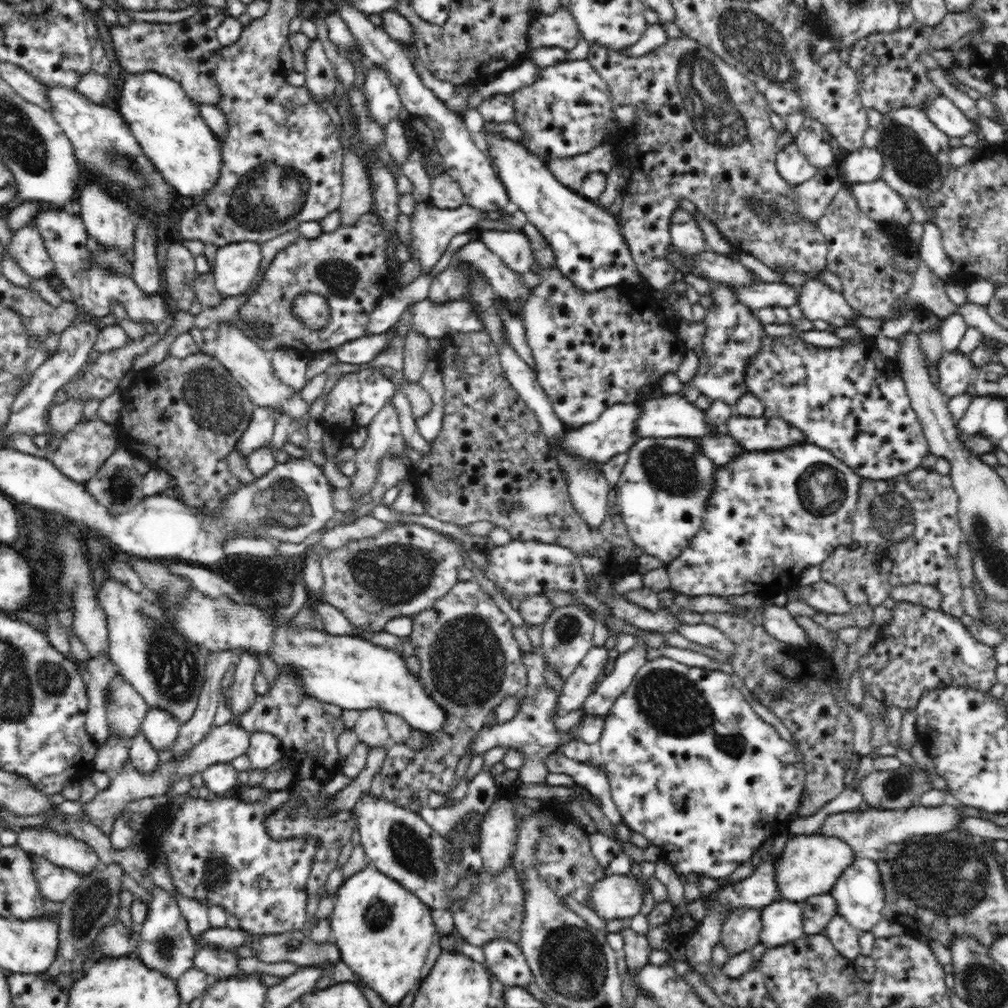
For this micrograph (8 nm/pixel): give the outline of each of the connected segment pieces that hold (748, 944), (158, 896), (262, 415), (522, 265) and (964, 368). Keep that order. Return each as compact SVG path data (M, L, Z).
M738 907L726 918L722 926L720 943L729 951L730 957L752 950L759 943L760 930L762 930L762 917L760 909Z
M154 887L149 893L150 902L147 903L147 915L141 924L137 952L147 968L158 970L177 982L186 970L194 968L194 956L201 948L189 931L187 920L181 913L176 897L160 887Z
M269 406L254 407L246 430L235 444L235 450L244 457L250 457L259 448L268 447L272 440L274 425L277 420L284 420L284 414Z
M481 230L479 239L508 266L522 274L535 263L528 237L518 231Z
M958 350L945 352L934 371L937 388L948 398L967 392L968 384L974 381L977 369L970 356Z

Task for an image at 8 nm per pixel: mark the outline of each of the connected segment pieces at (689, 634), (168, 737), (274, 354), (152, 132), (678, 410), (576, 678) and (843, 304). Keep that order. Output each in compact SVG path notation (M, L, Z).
M681 623L680 628L676 632L682 634L684 638L696 642L696 644L702 644L708 648L714 648L722 654L730 655L736 652L736 643L728 639L722 631L719 631L712 625L704 623L700 624L686 624Z
M149 707L140 730L151 742L156 752L160 752L175 744L180 725L180 721L172 713L164 709Z
M280 348L271 352L272 371L282 382L301 386L306 383L307 361L292 348Z
M157 72L127 73L118 105L144 154L176 194L198 200L216 186L222 168L220 139L201 118L198 106L180 83Z
M663 393L658 398L646 399L642 401L642 410L636 420L636 438L654 437L693 437L694 439L706 434L726 435L726 423L712 427L706 419L706 411L698 408L698 405L692 405L684 397L683 393L666 394Z
M604 645L588 650L574 672L564 679L562 692L556 698L555 710L558 713L565 714L582 708L586 698L592 694L592 686L605 674L608 653Z
M808 279L799 292L802 314L812 322L824 320L830 328L848 326L855 318L852 307L841 292L828 287L822 279Z

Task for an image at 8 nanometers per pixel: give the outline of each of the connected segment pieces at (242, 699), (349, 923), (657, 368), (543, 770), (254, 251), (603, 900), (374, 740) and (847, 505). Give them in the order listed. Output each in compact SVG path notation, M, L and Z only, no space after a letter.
M242 651L238 657L230 690L232 692L230 710L232 725L239 726L237 718L254 704L255 696L258 694L253 684L255 676L260 671L260 657L256 653L248 653L248 651Z
M370 864L347 878L338 887L335 896L335 905L328 919L332 931L331 940L338 946L341 960L362 979L366 987L378 993L389 1006L395 1007L414 988L416 980L421 976L428 951L438 939L433 909L398 881Z
M555 266L524 302L522 322L534 357L538 382L548 395L554 413L568 428L576 429L594 422L610 405L641 401L639 392L642 387L658 383L666 373L677 372L688 350L677 334L680 319L670 317L668 324L646 306L647 298L648 294L627 284L583 292Z
M523 653L523 663L526 665L527 670L527 685L524 688L526 693L519 704L517 714L503 724L496 723L493 726L482 728L478 732L478 736L472 740L467 754L475 756L486 753L488 750L496 748L496 746L505 746L506 748L518 750L524 755L524 764L522 768L519 768L518 782L521 784L540 784L540 782L545 782L545 778L549 773L546 758L551 753L559 751L563 745L567 744L568 740L581 738L588 745L599 742L603 731L604 716L585 715L580 725L572 727L568 732L560 733L554 723L556 716L551 713L553 699L556 698L556 690L546 683L544 677L545 662L541 657L541 653Z
M240 241L218 247L212 274L222 297L246 292L262 266L262 250L256 241Z
M606 874L591 886L587 906L606 921L615 918L630 920L639 913L643 892L648 887L643 886L644 881L629 875Z
M366 709L360 711L353 730L360 741L371 748L388 748L394 741L389 738L389 732L381 709Z
M808 442L794 444L794 446L788 448L776 450L776 452L766 451L757 453L755 451L745 451L736 460L717 468L715 492L707 503L703 528L697 533L697 536L694 536L689 548L686 548L676 560L670 562L665 567L670 577L672 590L676 594L681 593L690 597L724 596L730 598L744 596L744 594L758 594L765 602L770 602L773 596L776 596L778 593L790 592L790 590L798 587L800 575L806 568L822 564L829 558L832 551L852 544L853 516L857 510L862 479L844 461L834 457L832 452Z

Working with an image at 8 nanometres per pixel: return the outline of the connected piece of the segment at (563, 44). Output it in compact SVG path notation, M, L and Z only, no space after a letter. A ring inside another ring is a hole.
M560 7L549 16L537 15L527 33L528 48L532 51L543 47L557 47L569 52L581 38L574 16L568 8Z

